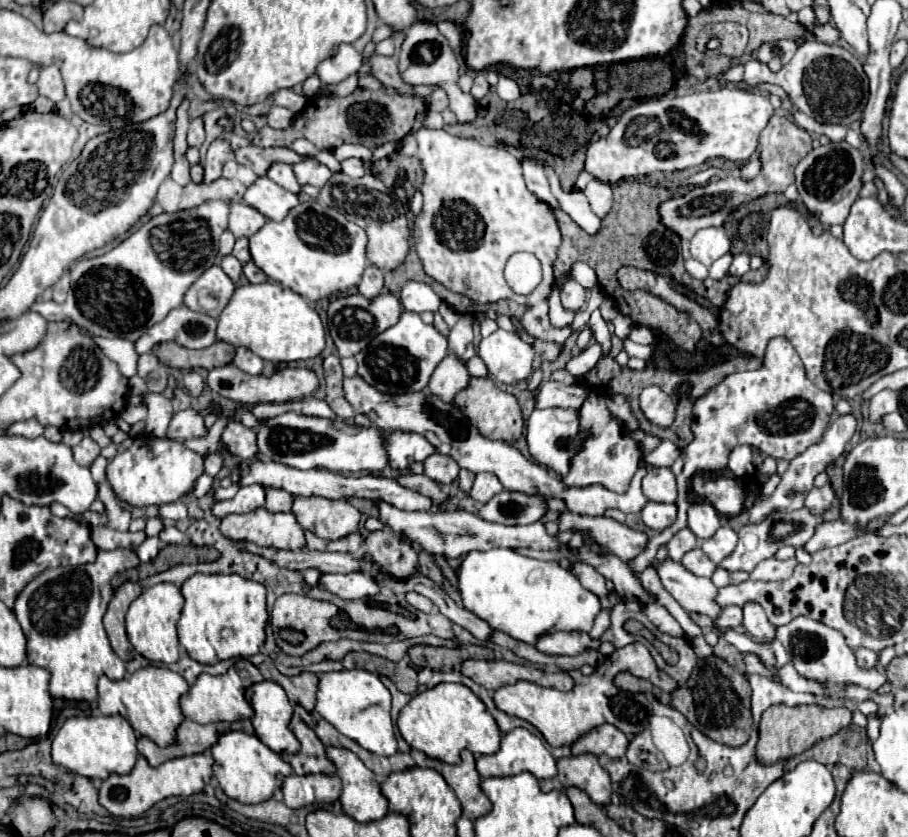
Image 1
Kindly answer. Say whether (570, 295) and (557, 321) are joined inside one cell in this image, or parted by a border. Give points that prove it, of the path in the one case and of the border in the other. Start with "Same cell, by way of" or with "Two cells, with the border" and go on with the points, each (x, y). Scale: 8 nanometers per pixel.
Two cells, with the border (561, 282), (561, 302), (567, 310), (572, 310), (576, 313)

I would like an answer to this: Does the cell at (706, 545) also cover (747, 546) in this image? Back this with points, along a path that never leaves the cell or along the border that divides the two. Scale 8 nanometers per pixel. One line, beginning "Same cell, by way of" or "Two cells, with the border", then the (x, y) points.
Two cells, with the border (718, 565), (725, 558), (727, 558), (727, 556), (730, 556), (735, 551), (738, 542), (737, 528)

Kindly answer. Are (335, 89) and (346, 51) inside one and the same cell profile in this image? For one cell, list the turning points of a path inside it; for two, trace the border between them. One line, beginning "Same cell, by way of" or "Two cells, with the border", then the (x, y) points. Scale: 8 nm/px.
Two cells, with the border (323, 86), (338, 84), (339, 82), (342, 82), (345, 78), (351, 76), (351, 74), (358, 73)

